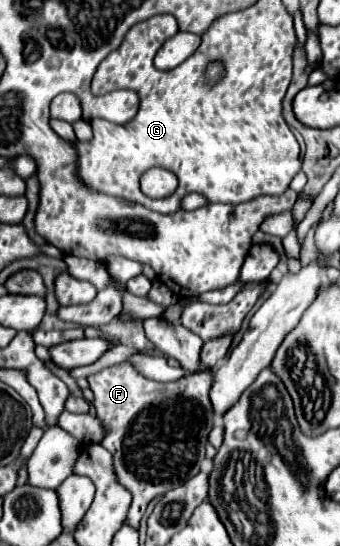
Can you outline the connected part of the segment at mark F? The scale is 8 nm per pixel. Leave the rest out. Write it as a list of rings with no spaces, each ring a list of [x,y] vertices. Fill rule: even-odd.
[[[119,363],[99,371],[89,377],[89,385],[95,393],[95,411],[97,417],[107,427],[107,437],[103,439],[103,447],[113,455],[113,471],[117,475],[117,483],[121,483],[133,495],[133,503],[127,513],[127,523],[133,529],[139,529],[139,521],[151,499],[167,493],[173,487],[179,487],[187,479],[199,473],[201,463],[205,459],[205,443],[207,435],[213,427],[213,407],[209,401],[209,387],[213,371],[205,369],[199,373],[187,373],[179,381],[173,383],[157,383],[141,377],[131,363]]]

